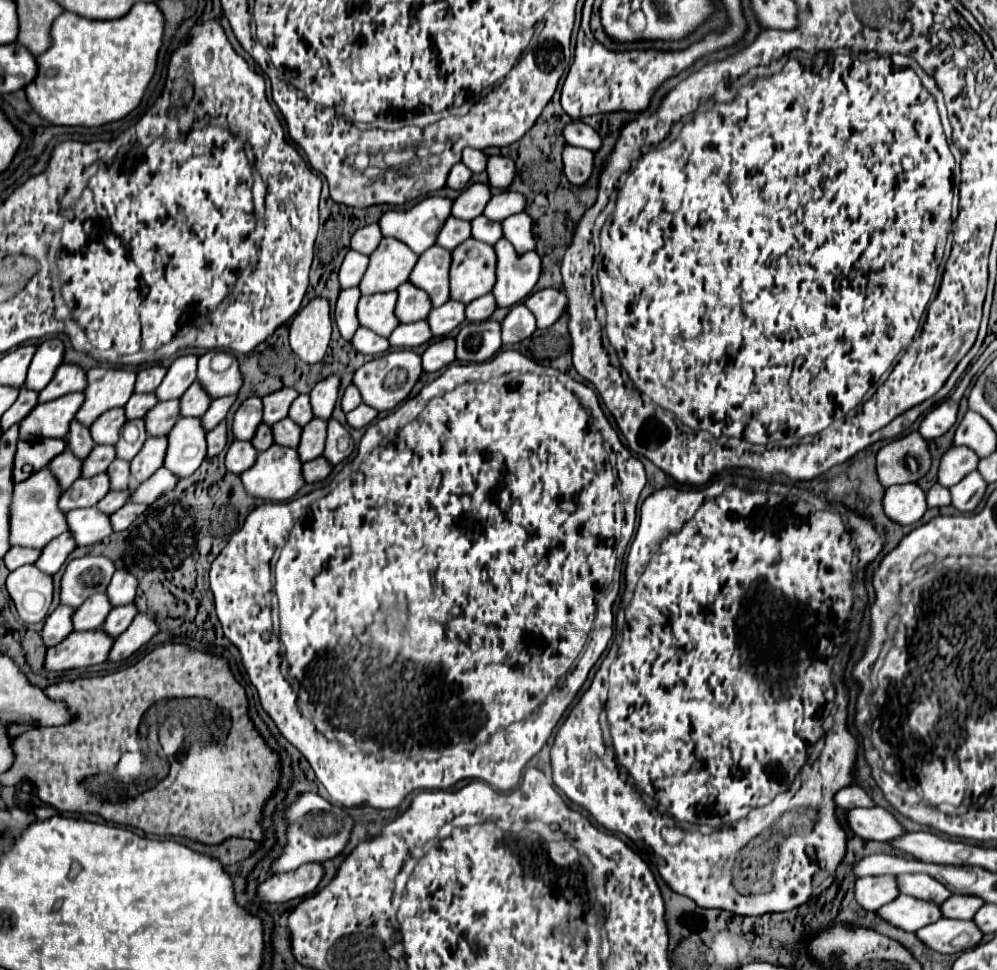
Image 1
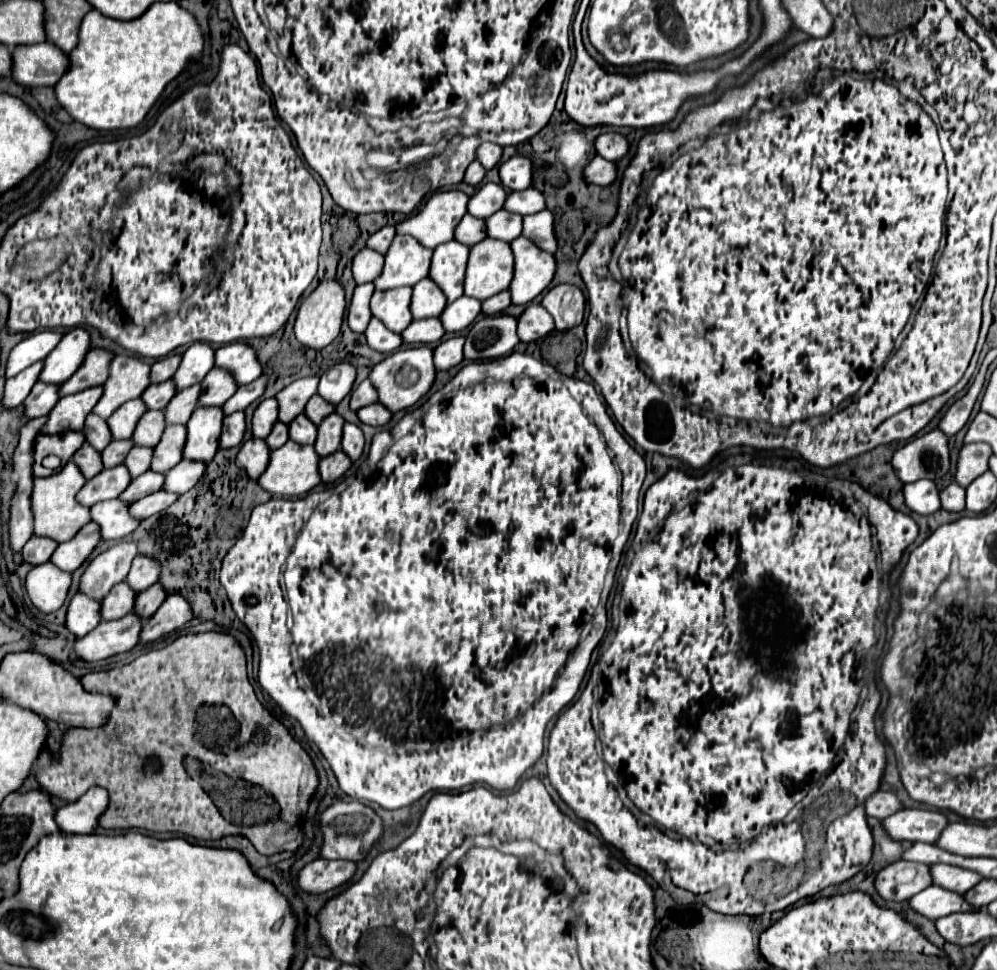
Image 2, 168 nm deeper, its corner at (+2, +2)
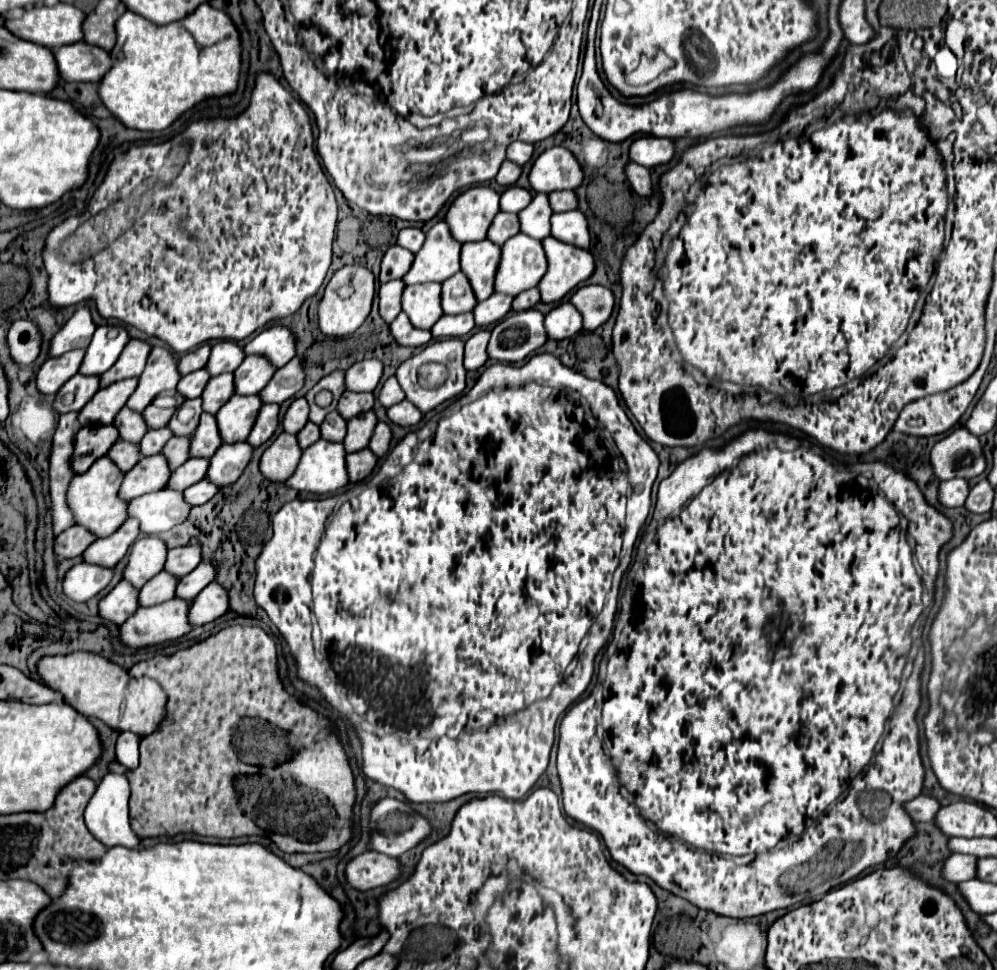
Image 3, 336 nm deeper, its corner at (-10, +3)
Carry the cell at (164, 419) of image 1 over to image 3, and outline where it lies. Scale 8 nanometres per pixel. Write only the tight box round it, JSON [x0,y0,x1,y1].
[202,374,234,414]

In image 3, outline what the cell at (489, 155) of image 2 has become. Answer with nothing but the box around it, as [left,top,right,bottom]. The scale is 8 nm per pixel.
[508,142,534,164]

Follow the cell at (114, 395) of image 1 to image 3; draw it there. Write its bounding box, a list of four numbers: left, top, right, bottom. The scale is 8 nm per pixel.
[126,346,182,412]

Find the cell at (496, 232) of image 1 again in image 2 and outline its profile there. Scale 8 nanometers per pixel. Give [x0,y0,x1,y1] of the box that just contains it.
[486,211,522,241]

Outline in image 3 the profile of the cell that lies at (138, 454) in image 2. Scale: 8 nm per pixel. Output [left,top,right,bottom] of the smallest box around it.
[164,436,192,468]

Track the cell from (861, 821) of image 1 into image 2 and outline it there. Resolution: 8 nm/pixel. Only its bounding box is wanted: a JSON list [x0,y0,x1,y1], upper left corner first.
[880,809,946,843]

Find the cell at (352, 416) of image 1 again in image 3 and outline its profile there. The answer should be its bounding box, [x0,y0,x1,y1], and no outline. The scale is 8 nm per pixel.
[388,400,424,426]

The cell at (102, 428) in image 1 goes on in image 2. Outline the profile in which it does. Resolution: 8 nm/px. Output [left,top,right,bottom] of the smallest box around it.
[106,399,146,439]

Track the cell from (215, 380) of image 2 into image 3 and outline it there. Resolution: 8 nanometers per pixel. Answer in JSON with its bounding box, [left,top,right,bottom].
[234,354,278,394]

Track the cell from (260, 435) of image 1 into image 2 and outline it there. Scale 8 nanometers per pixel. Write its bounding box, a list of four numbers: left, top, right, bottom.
[264,423,288,449]

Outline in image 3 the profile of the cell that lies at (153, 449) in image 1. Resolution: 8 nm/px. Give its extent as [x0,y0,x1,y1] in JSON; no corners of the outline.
[190,412,220,458]

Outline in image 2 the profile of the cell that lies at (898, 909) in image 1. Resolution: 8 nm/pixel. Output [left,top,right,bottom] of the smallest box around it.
[908,885,976,921]

